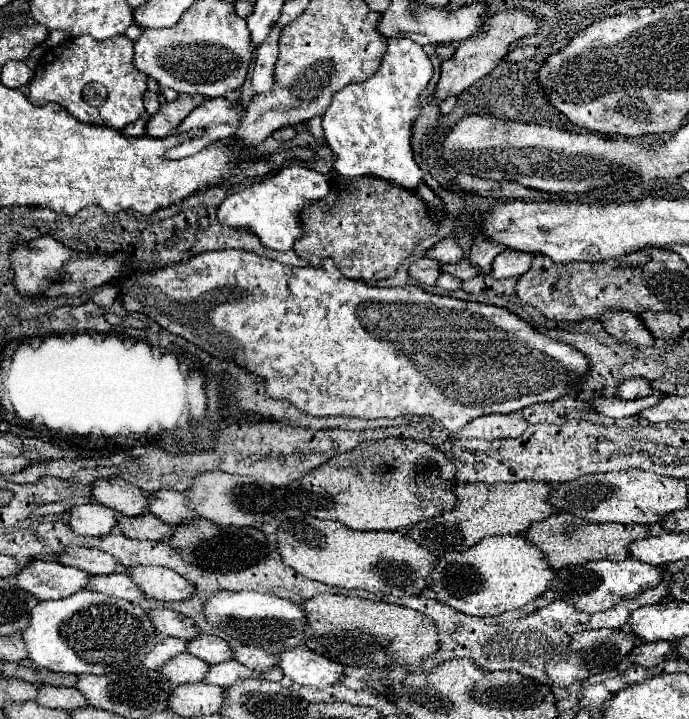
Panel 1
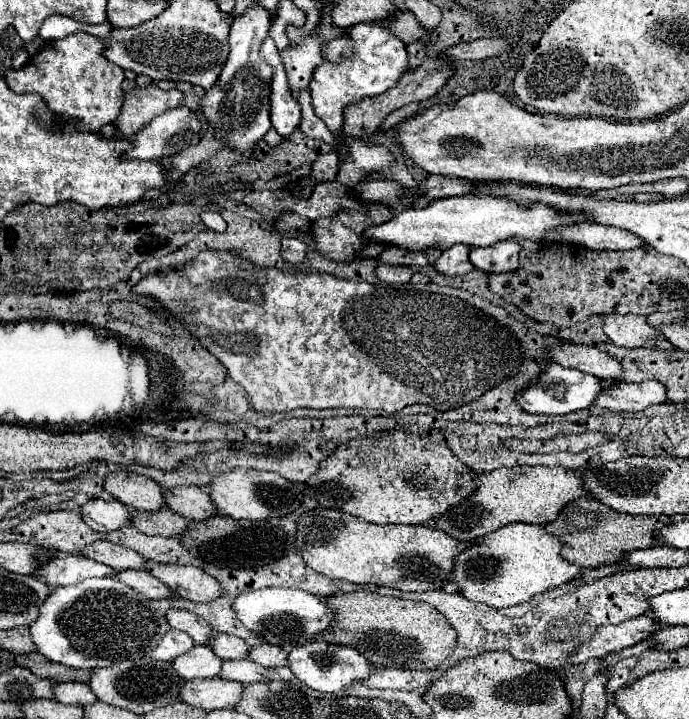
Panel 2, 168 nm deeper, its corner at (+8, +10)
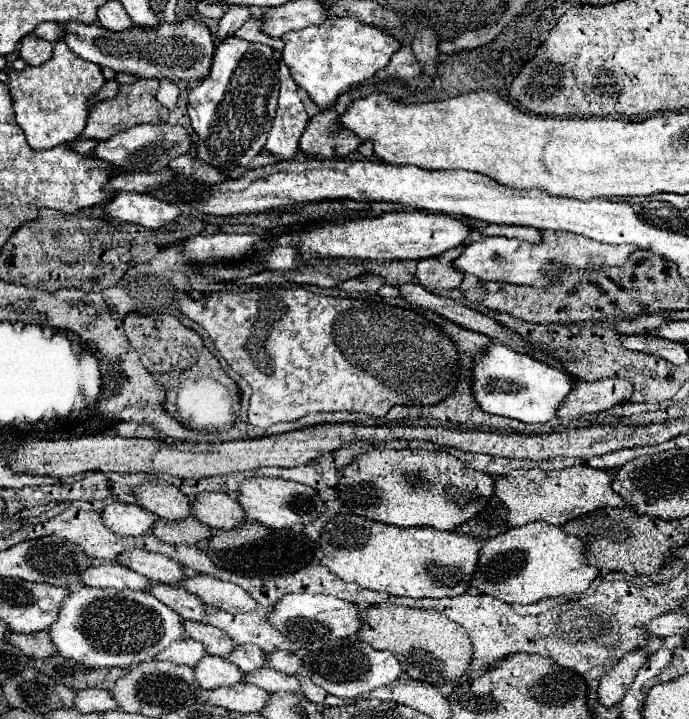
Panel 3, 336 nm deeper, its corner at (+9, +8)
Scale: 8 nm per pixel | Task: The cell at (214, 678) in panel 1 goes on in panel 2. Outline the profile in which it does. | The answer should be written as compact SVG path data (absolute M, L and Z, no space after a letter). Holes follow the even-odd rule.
M239 660L239 662L223 662L221 678L235 680L241 684L251 684L251 682L269 682L269 670L251 662L251 660Z

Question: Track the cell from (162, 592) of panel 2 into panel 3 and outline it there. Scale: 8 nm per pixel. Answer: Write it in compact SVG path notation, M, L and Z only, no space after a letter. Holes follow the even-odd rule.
M152 584L150 594L180 614L182 620L206 622L206 606L194 594L178 588L174 584Z

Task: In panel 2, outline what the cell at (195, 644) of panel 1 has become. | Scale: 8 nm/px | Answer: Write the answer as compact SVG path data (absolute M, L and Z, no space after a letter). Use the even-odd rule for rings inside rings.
M215 634L215 642L211 642L211 650L223 660L241 660L249 654L249 644L243 638L229 634Z

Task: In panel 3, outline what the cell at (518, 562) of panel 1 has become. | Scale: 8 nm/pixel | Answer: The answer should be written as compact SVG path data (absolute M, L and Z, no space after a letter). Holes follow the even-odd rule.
M532 522L488 538L480 550L472 586L480 594L494 596L508 604L534 604L544 598L556 598L578 590L588 590L598 570L588 564L582 542L548 522Z

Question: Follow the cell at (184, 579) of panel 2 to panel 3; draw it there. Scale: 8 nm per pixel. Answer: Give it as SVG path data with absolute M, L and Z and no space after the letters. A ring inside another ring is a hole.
M194 574L186 576L180 584L200 600L204 600L206 606L214 606L226 612L250 612L256 608L254 598L240 586L224 582L214 576L206 574Z

